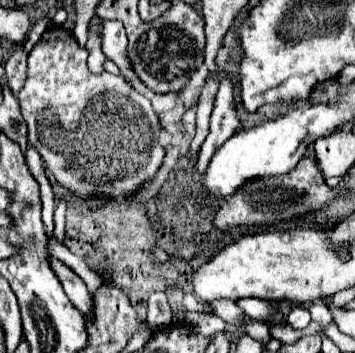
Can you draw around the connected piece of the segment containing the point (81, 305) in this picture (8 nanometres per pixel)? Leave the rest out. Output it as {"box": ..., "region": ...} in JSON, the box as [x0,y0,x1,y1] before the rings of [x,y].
{"box":[51,258,93,320],"region":[[[51,258],[51,266],[59,278],[59,282],[63,284],[63,290],[67,294],[67,298],[71,300],[71,304],[87,318],[91,320],[91,310],[93,310],[93,296],[91,292],[87,290],[85,282],[71,270],[67,268],[61,260],[57,258]]]}

